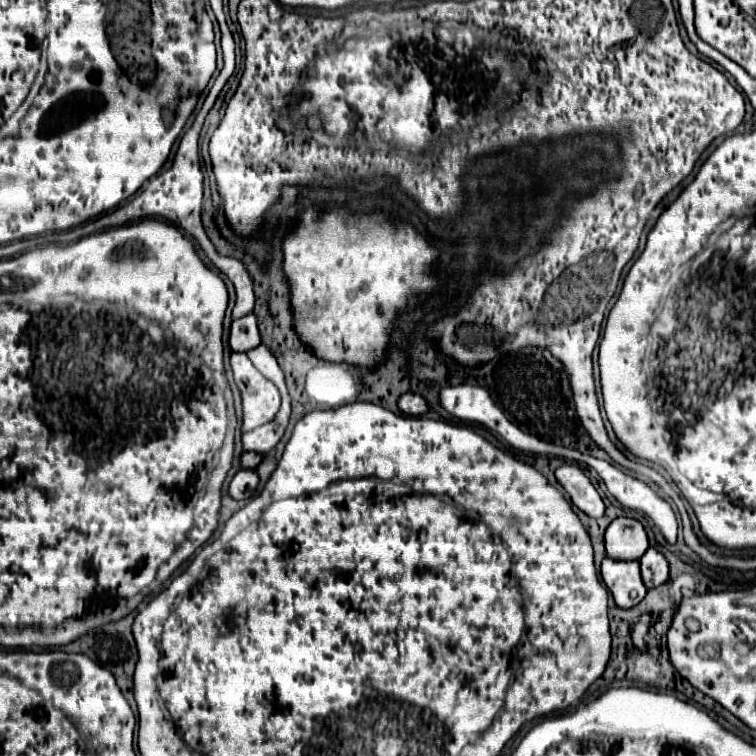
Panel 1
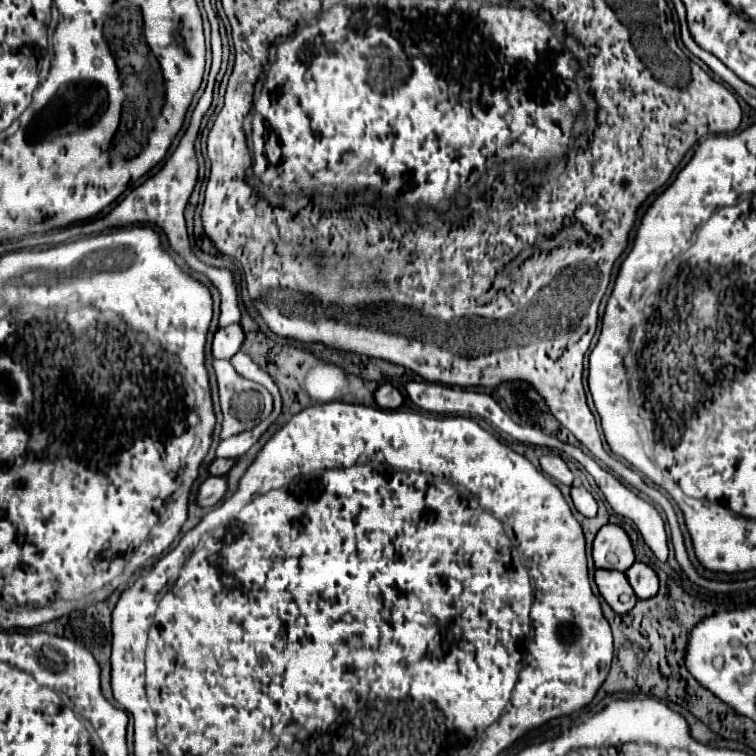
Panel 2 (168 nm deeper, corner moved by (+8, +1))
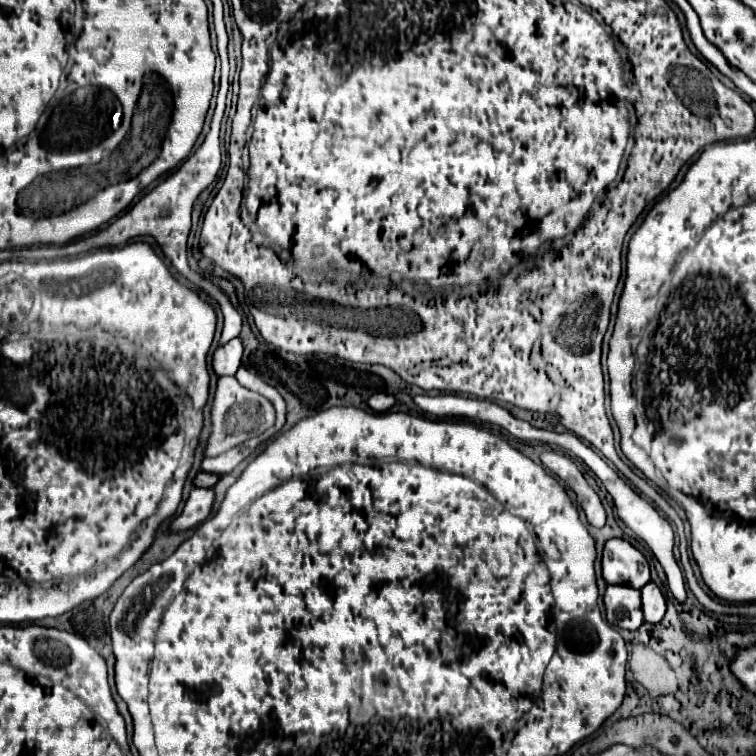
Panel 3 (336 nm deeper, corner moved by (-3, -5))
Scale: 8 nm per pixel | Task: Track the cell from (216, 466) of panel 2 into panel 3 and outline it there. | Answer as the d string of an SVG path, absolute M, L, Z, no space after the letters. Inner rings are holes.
M198 473L198 477L194 479L194 485L196 487L214 487L218 481L220 481L220 477L222 475L218 475L218 473Z

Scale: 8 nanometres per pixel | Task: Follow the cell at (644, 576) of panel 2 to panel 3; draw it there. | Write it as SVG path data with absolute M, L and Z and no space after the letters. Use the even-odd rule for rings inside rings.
M654 581L642 587L642 611L648 623L658 623L666 613L666 599Z

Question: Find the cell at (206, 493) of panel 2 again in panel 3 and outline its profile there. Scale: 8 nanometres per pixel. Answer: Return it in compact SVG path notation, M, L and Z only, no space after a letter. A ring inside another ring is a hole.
M192 489L182 515L170 519L170 529L172 531L186 531L190 527L200 525L204 519L210 517L212 507L214 507L214 499L216 499L216 495L212 489Z

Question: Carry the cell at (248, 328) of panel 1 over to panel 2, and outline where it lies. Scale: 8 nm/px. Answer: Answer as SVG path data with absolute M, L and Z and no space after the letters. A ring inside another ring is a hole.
M239 323L229 325L225 329L219 329L213 337L213 359L231 359L243 345L243 329Z

